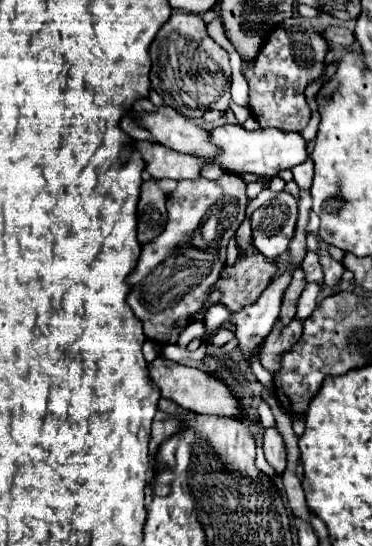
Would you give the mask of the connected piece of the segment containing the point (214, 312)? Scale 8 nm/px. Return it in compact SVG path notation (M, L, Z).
M213 304L211 308L209 308L209 312L205 314L205 326L207 326L207 332L205 332L205 336L203 336L203 340L207 340L227 318L231 316L231 312L229 310L225 310L225 306L221 306L221 304Z

